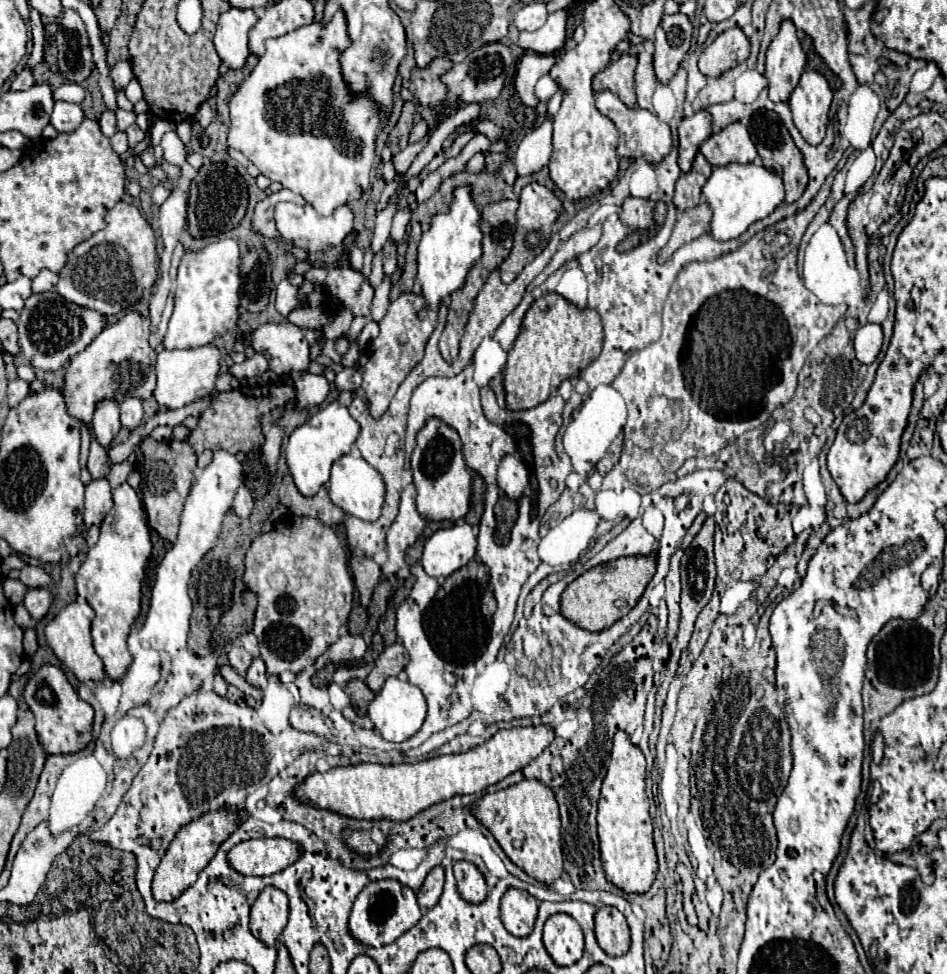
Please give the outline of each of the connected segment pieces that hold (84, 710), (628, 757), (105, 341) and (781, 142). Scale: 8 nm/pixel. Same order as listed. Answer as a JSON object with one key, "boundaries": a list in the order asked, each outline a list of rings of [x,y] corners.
{"boundaries":[[[[42,666],[26,684],[24,700],[36,716],[36,734],[46,754],[72,754],[84,750],[92,740],[94,710],[78,698],[76,690],[68,684],[64,672],[56,666]]],[[[616,732],[610,766],[602,782],[598,800],[598,838],[602,870],[608,882],[626,894],[644,894],[656,878],[656,852],[652,842],[652,820],[646,798],[646,760],[626,732]]],[[[128,312],[116,324],[106,326],[90,346],[76,354],[64,374],[64,402],[70,416],[80,420],[86,428],[92,426],[96,404],[102,400],[122,402],[128,396],[148,400],[156,388],[156,352],[148,344],[148,324],[150,320]]],[[[760,110],[760,112],[756,112],[752,116],[752,122],[750,122],[748,130],[750,130],[750,138],[756,142],[756,150],[758,150],[758,156],[762,160],[762,164],[784,180],[784,188],[786,188],[784,202],[786,204],[796,202],[802,196],[802,192],[804,192],[804,188],[808,184],[808,172],[806,172],[804,162],[800,166],[800,150],[792,142],[786,126],[776,116],[776,112],[772,112],[772,110]]]]}

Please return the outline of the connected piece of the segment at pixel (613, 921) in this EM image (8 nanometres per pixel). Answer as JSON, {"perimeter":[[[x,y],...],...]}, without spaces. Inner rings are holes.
{"perimeter":[[[612,906],[596,912],[596,940],[608,956],[624,956],[630,948],[630,928],[626,918]]]}

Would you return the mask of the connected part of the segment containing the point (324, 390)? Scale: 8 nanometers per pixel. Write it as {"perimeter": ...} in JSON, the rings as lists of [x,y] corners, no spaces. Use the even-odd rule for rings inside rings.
{"perimeter":[[[306,370],[294,376],[294,390],[296,390],[296,408],[310,410],[326,400],[330,384],[322,374],[312,374]]]}

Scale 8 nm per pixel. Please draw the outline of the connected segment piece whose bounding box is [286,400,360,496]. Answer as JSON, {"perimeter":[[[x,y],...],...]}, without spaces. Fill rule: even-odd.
{"perimeter":[[[336,400],[330,404],[320,406],[320,412],[316,412],[308,422],[298,426],[290,438],[286,448],[286,464],[290,468],[290,474],[294,478],[294,484],[302,496],[314,496],[330,478],[330,466],[340,456],[348,454],[356,436],[358,436],[358,422],[350,416],[348,408],[340,406]]]}

